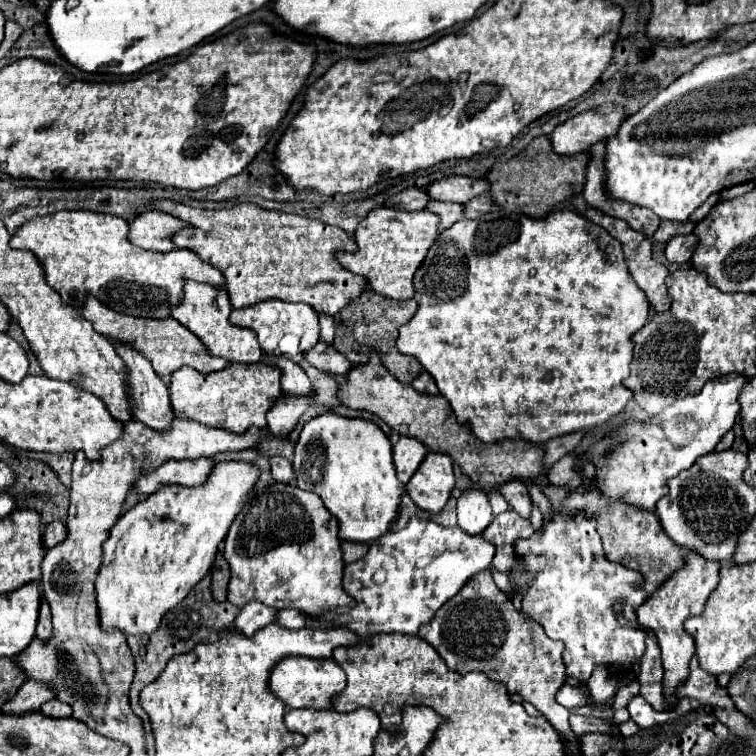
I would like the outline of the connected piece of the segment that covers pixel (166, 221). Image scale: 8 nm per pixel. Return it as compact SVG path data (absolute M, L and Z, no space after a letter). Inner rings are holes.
M144 211L130 223L128 239L150 251L172 251L172 233L180 229L180 219L162 211Z

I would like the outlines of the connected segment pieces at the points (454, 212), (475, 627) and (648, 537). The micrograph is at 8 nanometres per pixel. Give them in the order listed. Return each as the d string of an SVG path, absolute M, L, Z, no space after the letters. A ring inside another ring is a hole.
M430 201L426 205L426 211L436 213L440 217L440 231L452 227L458 219L462 219L462 205L460 203L442 203L442 201Z
M488 571L476 573L476 577L472 577L466 587L440 609L440 613L436 613L430 625L420 627L418 635L440 653L448 663L448 669L460 675L484 671L490 679L504 681L508 693L518 693L524 701L530 701L564 735L570 747L576 745L576 735L568 725L570 711L556 705L554 699L566 681L562 659L564 643L552 641L540 623L518 613L512 599L498 589Z
M572 491L568 495L568 499L564 501L564 509L568 509L568 511L584 509L588 515L598 517L598 521L600 521L598 531L600 531L600 537L604 541L606 557L610 561L618 561L618 563L626 565L628 569L644 573L644 581L646 581L644 591L648 595L656 593L656 589L664 581L668 581L672 577L672 573L676 573L678 569L684 567L682 549L666 537L658 517L652 511L642 511L642 509L634 509L630 505L604 501L596 491L594 493Z

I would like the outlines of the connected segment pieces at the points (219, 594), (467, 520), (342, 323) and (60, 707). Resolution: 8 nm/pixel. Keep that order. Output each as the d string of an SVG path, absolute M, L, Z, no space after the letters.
M218 551L218 557L214 561L212 567L212 597L216 601L226 601L226 585L228 585L228 563L222 555L222 551Z
M468 489L458 499L458 527L468 535L480 535L492 521L488 495L482 489Z
M364 289L360 293L360 297L356 297L354 301L350 301L350 305L346 305L340 313L334 315L336 337L334 337L332 345L342 355L346 355L346 359L352 361L352 365L360 365L362 363L362 347L376 349L378 355L380 355L380 361L384 363L384 367L398 381L412 383L412 379L422 371L422 365L414 357L408 357L408 355L400 353L396 349L396 339L398 339L398 327L404 325L406 321L410 321L416 311L418 311L416 299L392 301L392 299L386 299L386 297L370 291L370 289Z
M58 699L46 701L46 703L40 707L40 711L42 711L46 717L54 717L54 719L58 719L58 717L70 717L70 715L72 715L72 709L70 709L66 703L58 701Z

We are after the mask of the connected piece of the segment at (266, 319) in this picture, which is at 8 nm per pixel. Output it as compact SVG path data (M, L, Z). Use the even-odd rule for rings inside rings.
M260 301L260 305L250 305L248 309L234 309L230 315L230 323L238 327L248 327L258 335L258 343L264 353L280 355L278 341L286 333L294 333L300 337L300 351L308 351L318 343L320 325L316 311L306 303L288 303L288 301Z

